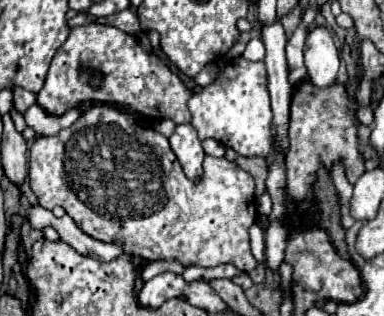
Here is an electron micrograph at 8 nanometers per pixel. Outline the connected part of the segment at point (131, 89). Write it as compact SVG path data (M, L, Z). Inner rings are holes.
M91 22L71 28L67 42L51 60L45 86L37 94L37 104L51 114L63 114L79 104L113 104L143 116L171 118L175 124L187 124L191 120L187 110L189 98L191 90L187 90L181 76L159 56L143 52L135 36L109 24Z

